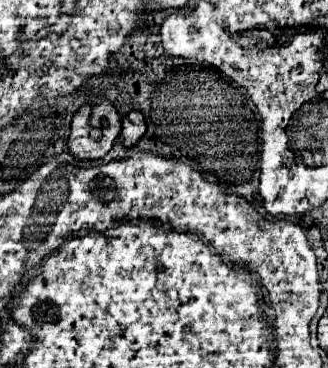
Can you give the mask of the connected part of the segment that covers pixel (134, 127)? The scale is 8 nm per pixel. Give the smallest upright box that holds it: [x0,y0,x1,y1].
[120,111,146,149]

